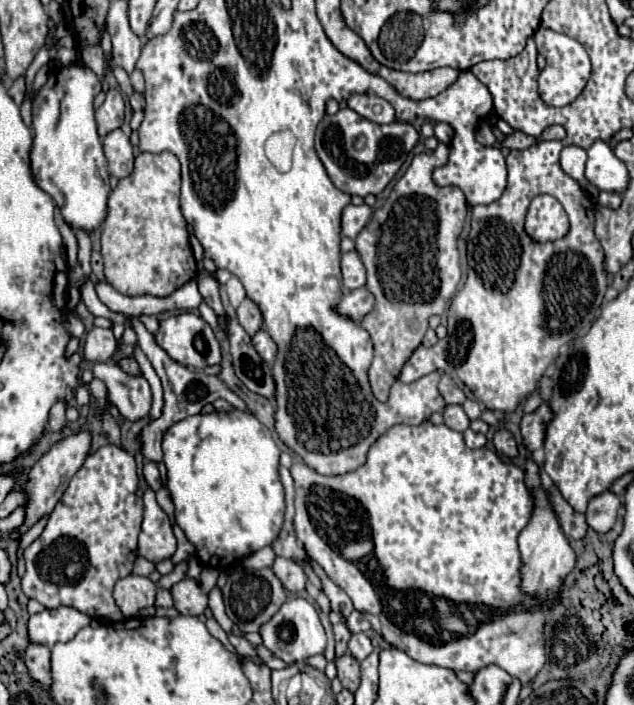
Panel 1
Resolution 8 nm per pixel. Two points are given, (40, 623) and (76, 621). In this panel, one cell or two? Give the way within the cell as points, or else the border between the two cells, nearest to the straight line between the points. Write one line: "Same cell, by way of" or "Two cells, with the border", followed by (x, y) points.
Same cell, by way of (58, 620)

